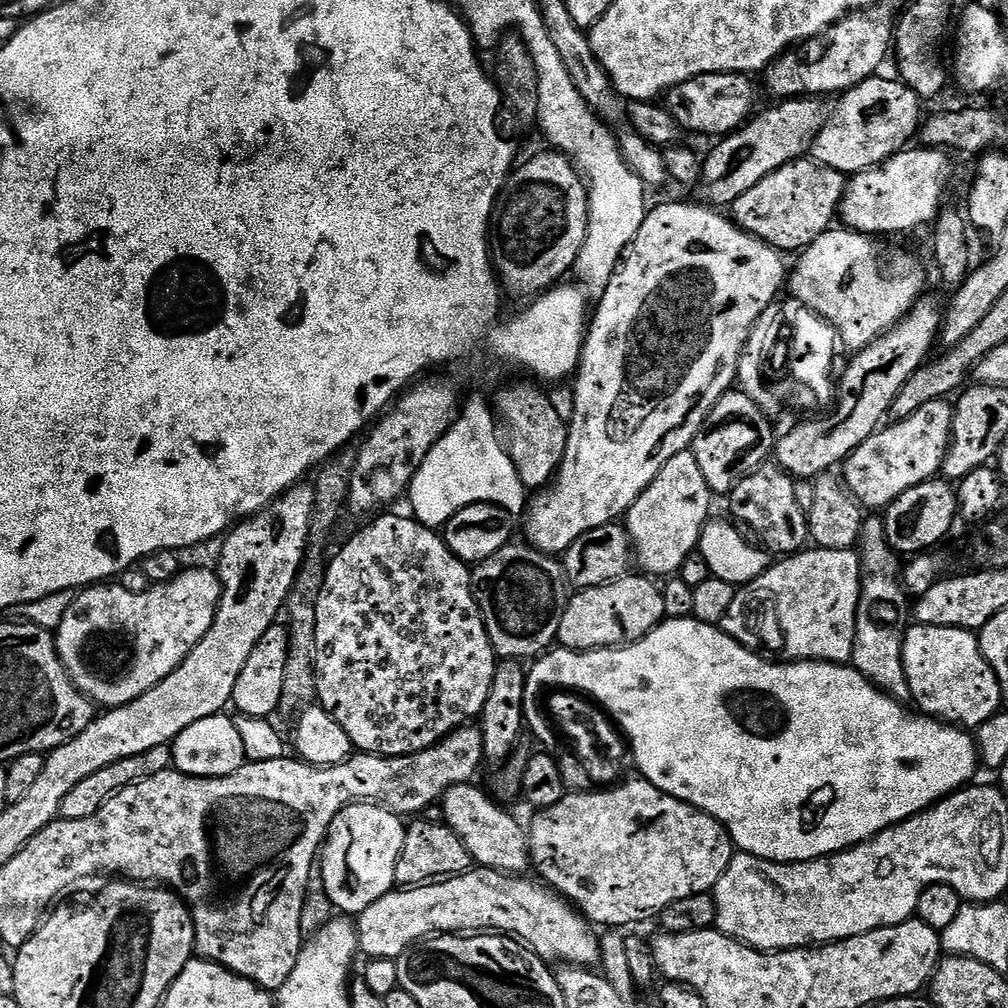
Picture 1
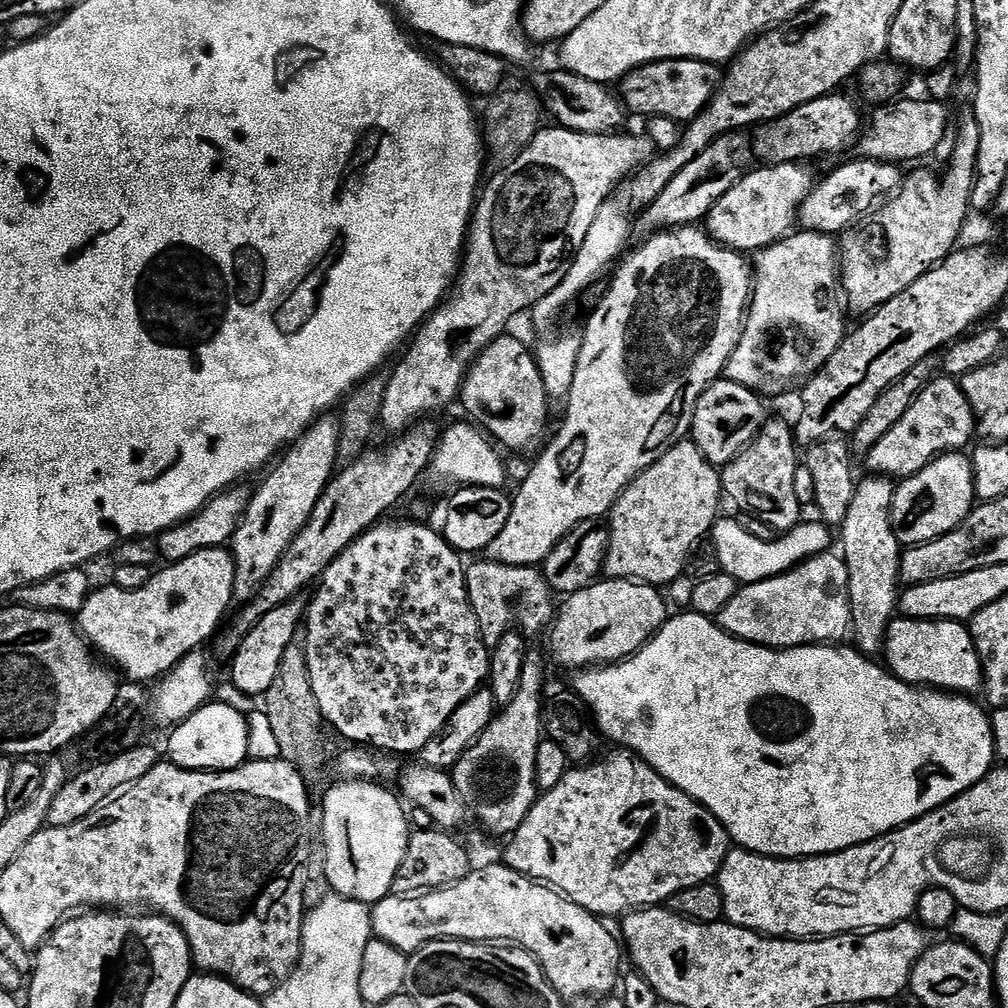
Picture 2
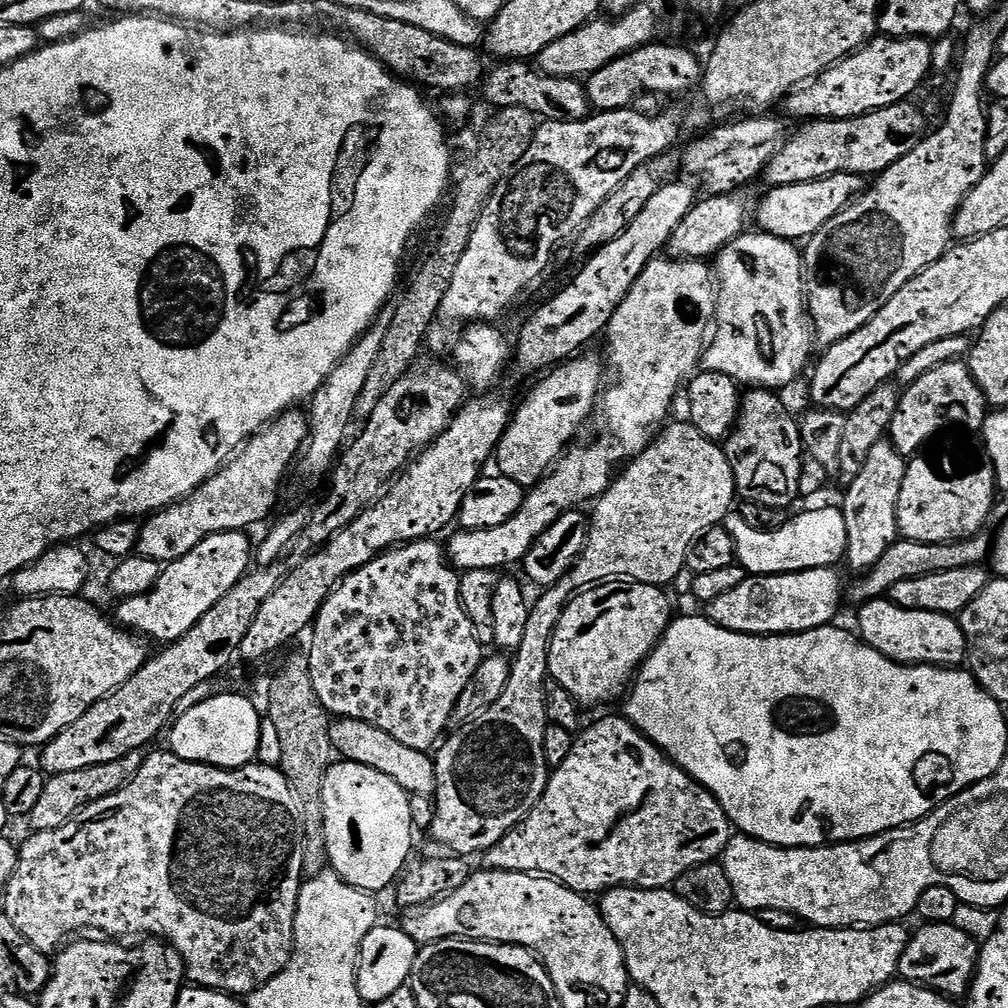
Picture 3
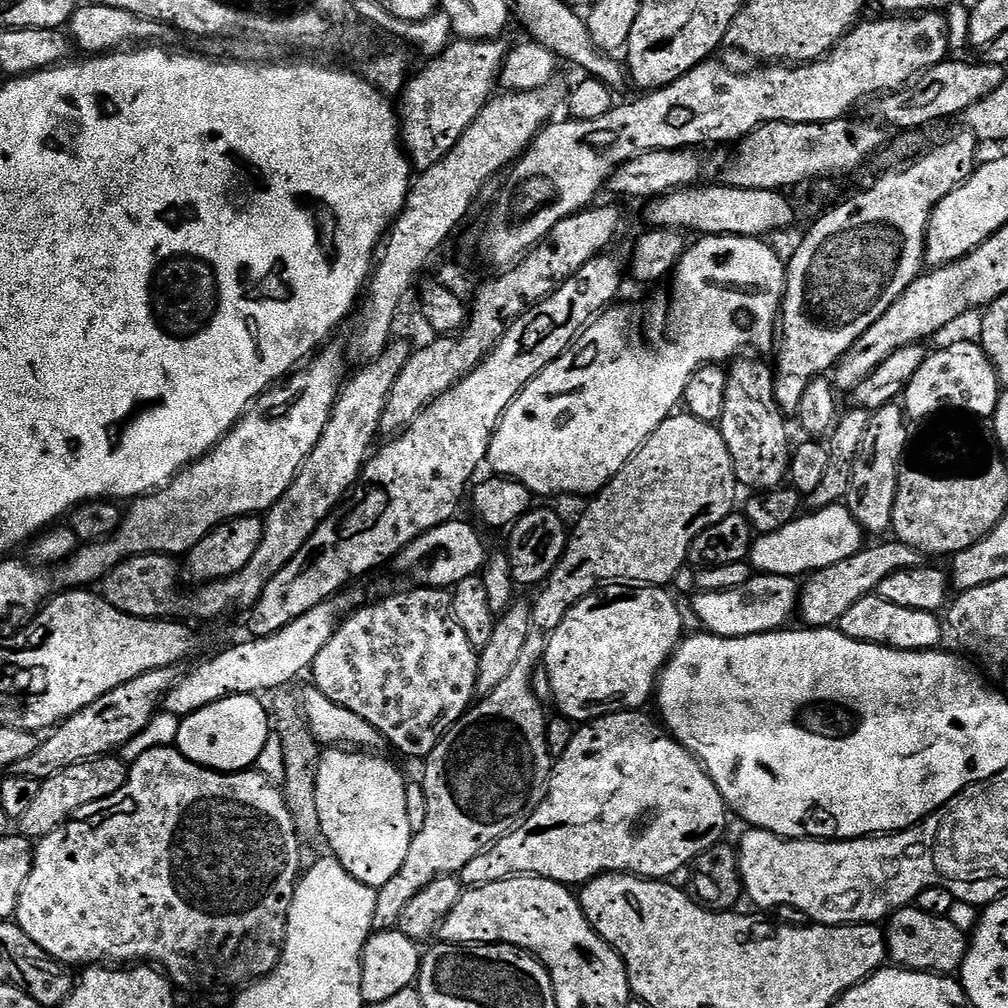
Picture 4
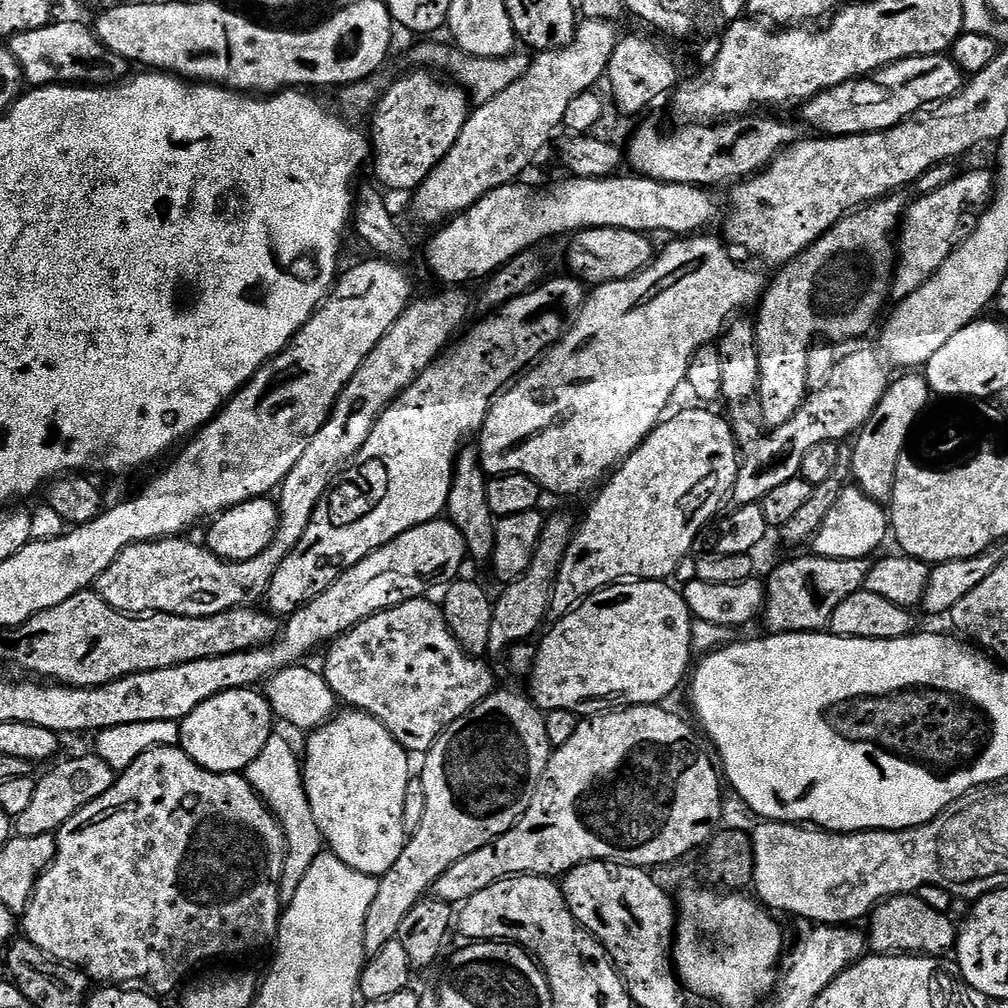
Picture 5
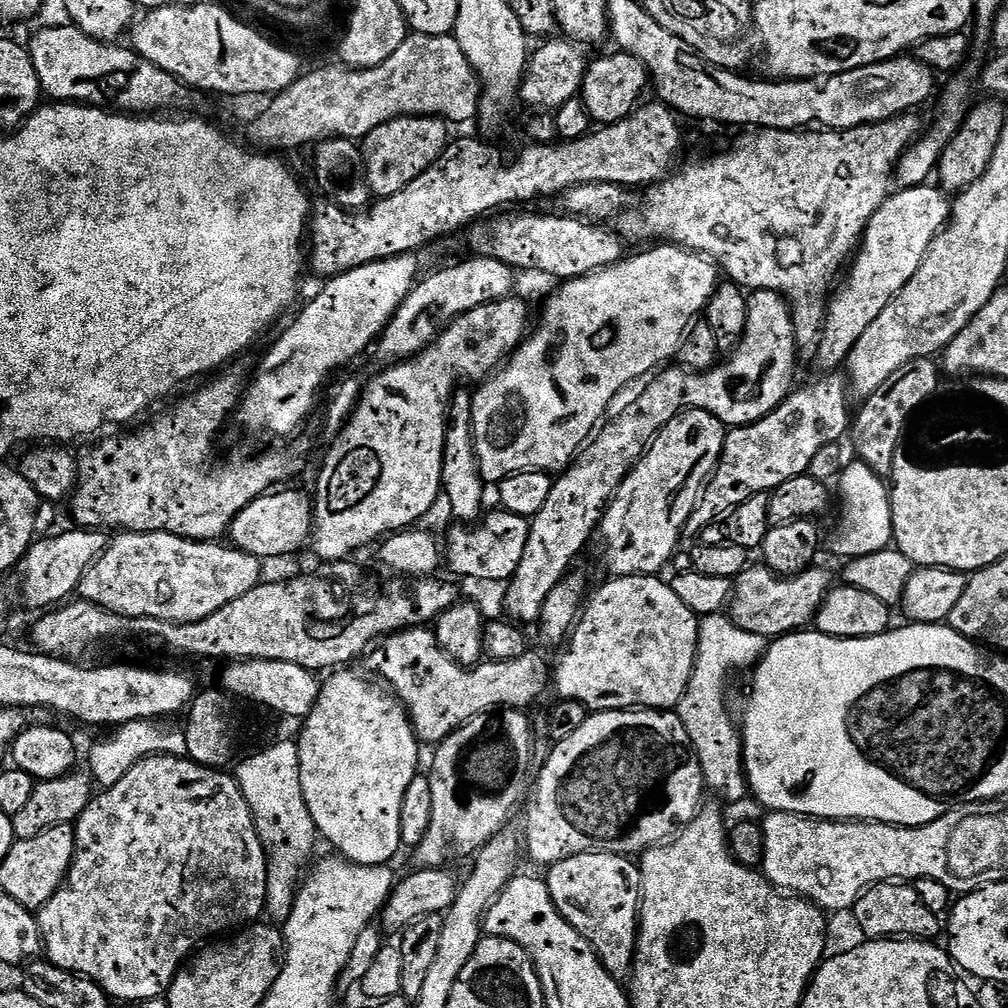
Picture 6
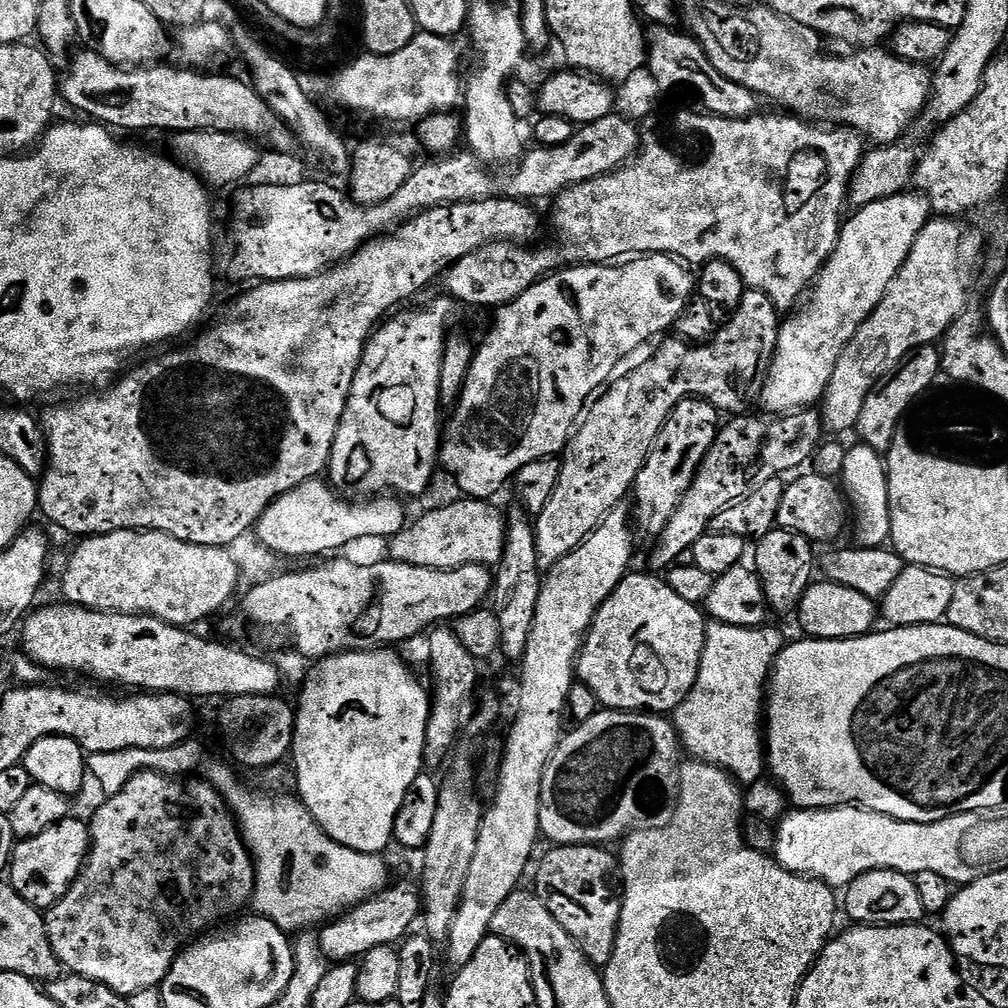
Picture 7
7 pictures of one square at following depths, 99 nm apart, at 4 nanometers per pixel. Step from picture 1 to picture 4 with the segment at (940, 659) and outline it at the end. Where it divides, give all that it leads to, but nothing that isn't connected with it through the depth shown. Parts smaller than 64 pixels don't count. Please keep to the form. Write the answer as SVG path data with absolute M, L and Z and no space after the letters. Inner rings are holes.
M879 594L854 602L854 606L842 614L838 630L846 634L846 638L854 638L863 644L880 644L884 648L897 648L903 652L930 652L939 649L944 632L946 636L945 625L937 613L906 610L906 606L894 606L894 602L886 602L886 598Z

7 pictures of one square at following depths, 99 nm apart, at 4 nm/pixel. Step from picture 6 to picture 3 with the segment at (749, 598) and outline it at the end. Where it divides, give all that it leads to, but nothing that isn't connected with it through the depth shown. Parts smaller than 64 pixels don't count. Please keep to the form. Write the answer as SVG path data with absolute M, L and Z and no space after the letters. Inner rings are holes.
M981 530L975 536L967 536L965 540L952 540L948 544L931 544L930 542L914 542L898 538L882 554L882 558L873 568L869 568L852 584L852 596L857 605L868 600L879 600L887 597L898 582L907 582L910 578L926 578L926 574L942 574L946 570L974 568L983 565L990 556L990 536Z

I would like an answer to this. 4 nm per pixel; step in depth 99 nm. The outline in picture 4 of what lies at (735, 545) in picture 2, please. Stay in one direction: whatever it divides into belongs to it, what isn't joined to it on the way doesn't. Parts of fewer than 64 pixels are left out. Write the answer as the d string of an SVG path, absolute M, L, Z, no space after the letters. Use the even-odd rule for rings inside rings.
M843 503L818 508L807 514L797 516L782 526L782 530L766 532L753 539L750 563L757 573L804 578L826 566L834 566L834 562L850 559L865 543L866 536L860 523Z

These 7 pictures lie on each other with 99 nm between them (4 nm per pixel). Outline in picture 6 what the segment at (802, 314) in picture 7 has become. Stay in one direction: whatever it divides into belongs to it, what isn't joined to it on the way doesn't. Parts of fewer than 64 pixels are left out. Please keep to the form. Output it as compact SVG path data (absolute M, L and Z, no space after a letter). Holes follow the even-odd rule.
M921 186L893 191L870 219L855 249L852 269L840 289L831 293L826 305L824 333L816 347L814 360L824 370L836 370L847 361L850 350L866 334L870 322L886 310L895 296L918 274L934 238L948 223L950 200L939 187Z

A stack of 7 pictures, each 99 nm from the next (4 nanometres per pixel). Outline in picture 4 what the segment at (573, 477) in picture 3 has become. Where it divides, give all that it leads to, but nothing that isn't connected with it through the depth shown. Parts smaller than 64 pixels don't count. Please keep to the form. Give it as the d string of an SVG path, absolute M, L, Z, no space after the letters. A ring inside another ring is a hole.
M453 518L445 524L434 526L426 534L414 538L395 557L394 564L397 564L404 572L413 576L415 583L430 588L443 588L451 590L456 587L462 578L479 576L484 570L484 564L490 555L489 549L484 549L484 540L461 518Z

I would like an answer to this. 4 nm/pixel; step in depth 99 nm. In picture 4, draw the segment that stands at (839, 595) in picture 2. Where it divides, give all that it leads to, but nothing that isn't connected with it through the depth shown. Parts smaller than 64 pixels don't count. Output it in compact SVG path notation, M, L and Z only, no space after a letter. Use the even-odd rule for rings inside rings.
M753 574L734 590L697 591L691 597L692 609L705 633L721 636L724 640L753 636L783 629L791 616L795 617L800 603L801 585L790 576Z

